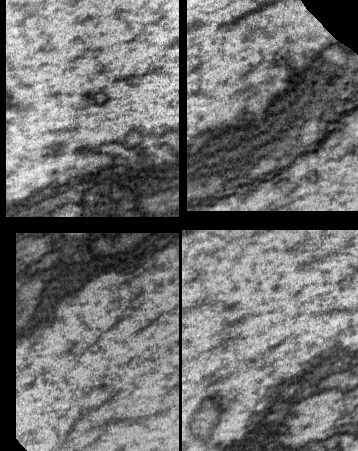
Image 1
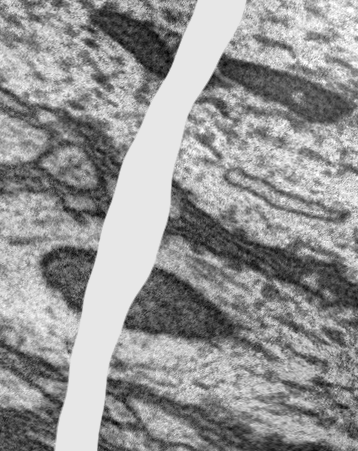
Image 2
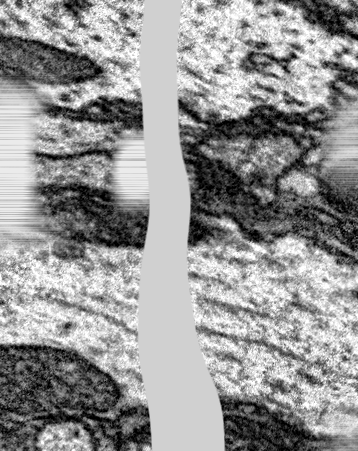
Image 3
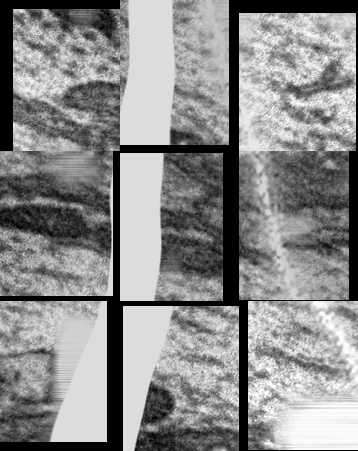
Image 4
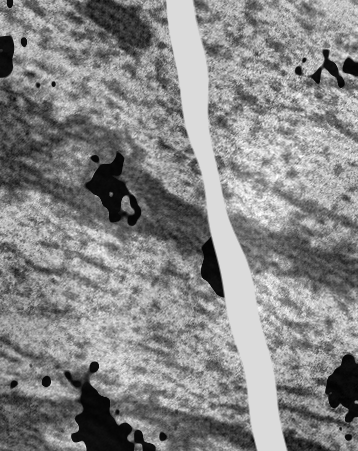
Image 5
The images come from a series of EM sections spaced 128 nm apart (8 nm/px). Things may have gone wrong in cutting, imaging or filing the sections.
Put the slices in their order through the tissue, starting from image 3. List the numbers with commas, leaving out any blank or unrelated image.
3, 4, 1, 5, 2

